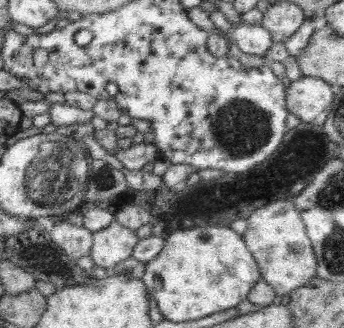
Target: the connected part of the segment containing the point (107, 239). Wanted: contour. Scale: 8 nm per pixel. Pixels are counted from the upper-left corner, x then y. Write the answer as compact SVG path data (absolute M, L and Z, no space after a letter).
M115 218L112 227L95 234L96 244L91 256L97 266L111 272L120 262L132 258L135 248L141 243L140 236Z

